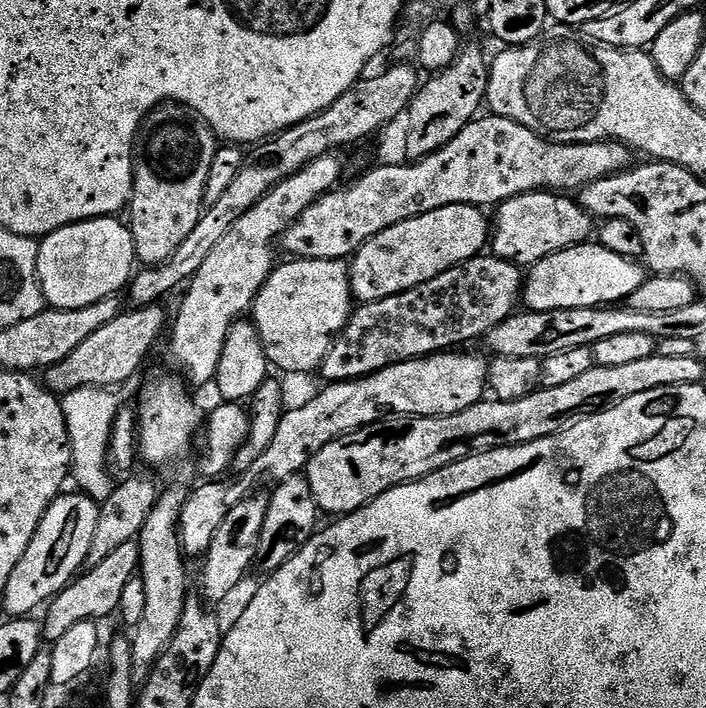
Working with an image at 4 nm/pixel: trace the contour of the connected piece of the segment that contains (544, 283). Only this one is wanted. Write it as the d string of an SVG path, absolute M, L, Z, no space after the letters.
M599 242L575 244L573 248L542 258L542 262L533 264L527 269L526 279L523 281L522 304L529 312L545 312L555 308L616 306L627 301L628 296L634 294L638 286L642 286L644 279L646 279L645 269L637 261L622 258L622 254L613 254L603 248Z

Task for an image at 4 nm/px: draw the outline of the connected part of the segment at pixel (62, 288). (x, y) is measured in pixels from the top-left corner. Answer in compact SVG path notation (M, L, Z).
M116 216L67 224L47 233L39 245L38 278L48 308L82 310L82 306L123 293L138 264L131 227Z

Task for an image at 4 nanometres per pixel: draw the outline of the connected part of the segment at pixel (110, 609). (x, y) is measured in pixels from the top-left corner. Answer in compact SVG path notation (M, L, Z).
M131 540L118 546L118 550L113 550L103 562L98 562L98 566L81 571L71 584L67 584L58 595L48 601L43 613L45 616L42 616L45 641L54 642L62 638L73 626L78 626L78 622L101 622L107 616L115 617L120 611L122 589L126 587L126 582L137 575L139 562L139 543Z

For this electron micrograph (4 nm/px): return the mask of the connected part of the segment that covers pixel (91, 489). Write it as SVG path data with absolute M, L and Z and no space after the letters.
M143 369L135 371L123 384L114 388L80 387L78 390L65 393L61 397L63 418L67 424L68 437L71 440L72 466L70 474L73 480L81 487L85 495L101 504L110 496L115 488L115 481L110 474L108 458L109 438L112 436L112 426L119 413L131 399L139 395L146 383Z

